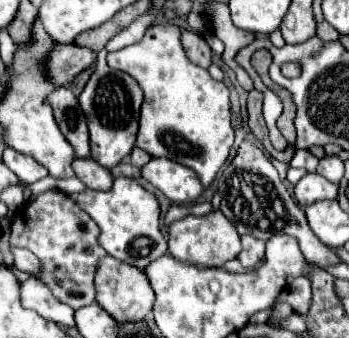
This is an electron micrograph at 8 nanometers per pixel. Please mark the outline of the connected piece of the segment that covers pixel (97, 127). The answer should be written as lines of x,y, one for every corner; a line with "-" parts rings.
101,50
97,54
95,72
91,74
87,86
83,88
83,92
79,96
79,104
83,108
83,114
85,114
87,126
89,126
91,158
111,170
125,156
129,156
131,148
135,146
143,90
139,90
135,78
127,76
125,72
115,72
115,68
111,68
105,58
107,58
107,50

